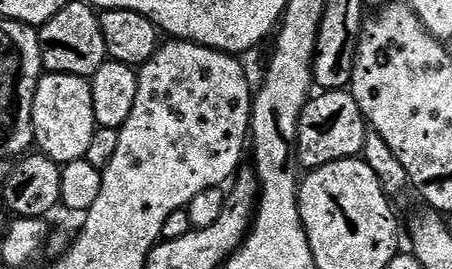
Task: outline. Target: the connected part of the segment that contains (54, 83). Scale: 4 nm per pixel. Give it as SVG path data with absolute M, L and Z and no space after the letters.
M45 73L42 76L33 104L33 139L40 152L60 166L83 161L98 127L95 103L91 103L91 87L86 78L62 73Z

